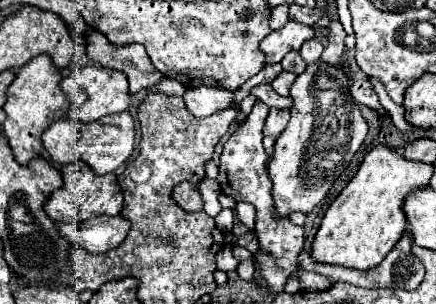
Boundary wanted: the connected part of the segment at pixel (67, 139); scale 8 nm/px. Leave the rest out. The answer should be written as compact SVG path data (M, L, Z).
M129 111L113 113L93 123L79 123L73 119L53 121L51 127L43 133L43 147L49 151L53 161L63 163L63 165L71 161L83 161L97 175L111 173L119 165L123 165L133 153L133 143L135 143L135 123Z

